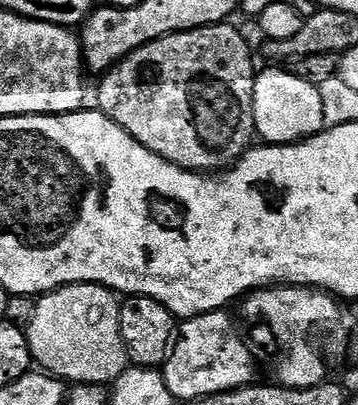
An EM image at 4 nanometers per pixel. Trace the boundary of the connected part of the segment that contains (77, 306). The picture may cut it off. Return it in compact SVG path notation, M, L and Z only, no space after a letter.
M68 284L55 292L45 293L35 304L38 305L30 316L30 328L25 329L25 334L30 340L33 363L39 369L66 382L107 386L113 385L122 372L126 371L128 367L126 347L122 345L118 317L120 300L110 289L102 287L101 284Z

